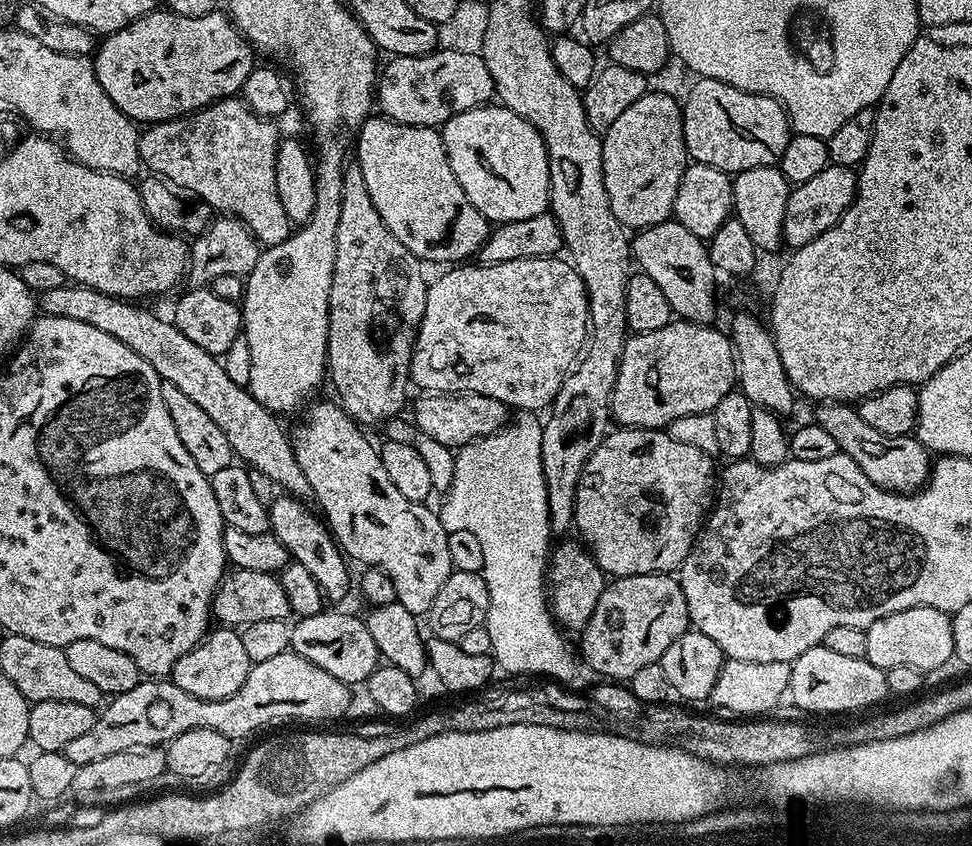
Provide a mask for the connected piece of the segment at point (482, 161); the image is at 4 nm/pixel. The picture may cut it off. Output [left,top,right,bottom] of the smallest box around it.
[442,102,549,224]

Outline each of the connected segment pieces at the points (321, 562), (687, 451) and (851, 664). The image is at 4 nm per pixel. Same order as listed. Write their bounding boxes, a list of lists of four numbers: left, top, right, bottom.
[[268,494,349,600],[574,426,714,578],[787,647,889,712]]

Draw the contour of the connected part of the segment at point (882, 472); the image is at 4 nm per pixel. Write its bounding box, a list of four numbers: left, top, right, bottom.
[815,402,933,494]

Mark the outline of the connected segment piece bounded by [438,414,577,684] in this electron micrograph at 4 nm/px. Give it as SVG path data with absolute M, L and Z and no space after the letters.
M520 414L517 415L520 416L514 422L509 422L504 425L503 428L500 429L499 432L495 432L494 434L490 434L489 436L483 436L482 438L478 438L474 442L470 442L469 444L465 444L463 448L459 449L459 451L456 452L456 461L454 462L454 478L452 479L452 485L449 486L447 493L446 493L446 499L448 501L445 502L444 505L441 506L441 508L438 508L438 515L440 517L440 521L442 522L442 526L445 528L446 531L453 532L454 530L470 530L470 534L474 534L478 537L478 542L482 542L482 562L484 563L484 570L483 570L483 577L484 581L486 582L486 586L488 587L488 593L490 594L490 606L488 607L488 619L486 621L486 627L488 630L488 633L490 634L490 646L492 647L491 655L494 657L494 664L497 669L500 668L504 672L529 672L532 676L549 676L552 680L561 680L562 683L568 684L571 682L572 679L576 676L576 660L577 657L574 655L572 657L572 652L570 649L568 649L568 644L566 641L564 641L565 633L561 631L561 629L558 627L558 624L556 620L554 619L553 613L550 611L549 605L546 603L544 605L544 588L546 589L546 559L549 557L550 554L550 548L548 550L548 539L552 538L554 536L554 533L552 531L552 527L547 524L548 522L548 503L546 502L546 478L542 474L542 424L541 421L538 419L535 420L535 415L532 414Z

